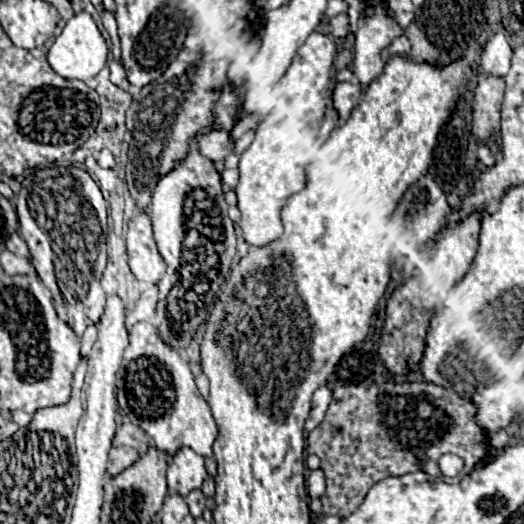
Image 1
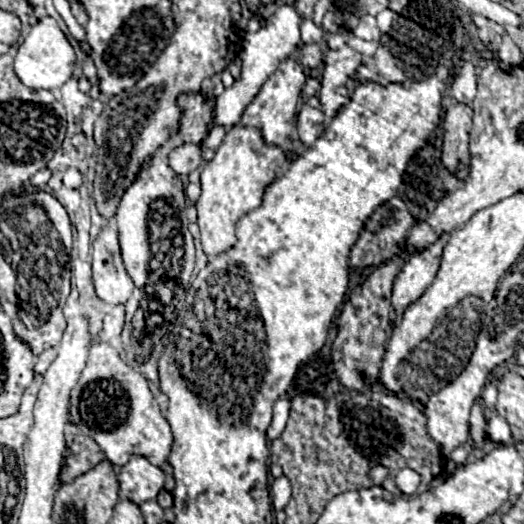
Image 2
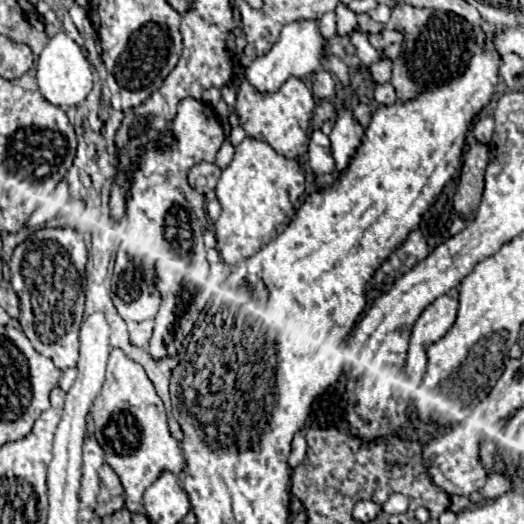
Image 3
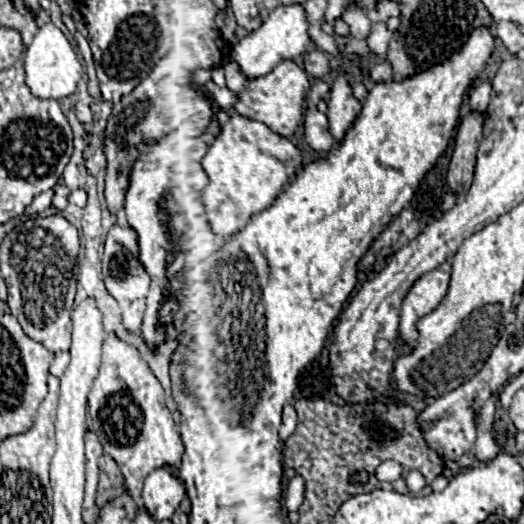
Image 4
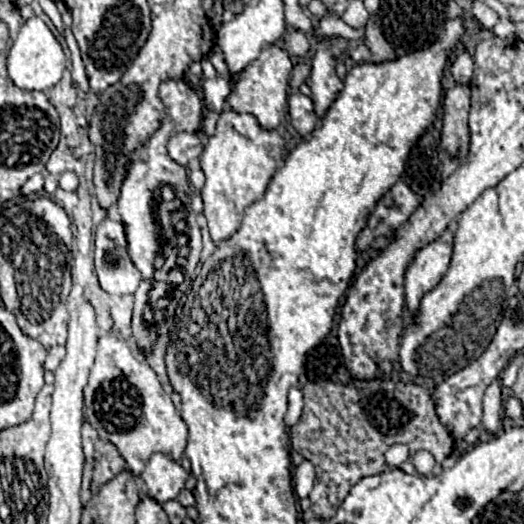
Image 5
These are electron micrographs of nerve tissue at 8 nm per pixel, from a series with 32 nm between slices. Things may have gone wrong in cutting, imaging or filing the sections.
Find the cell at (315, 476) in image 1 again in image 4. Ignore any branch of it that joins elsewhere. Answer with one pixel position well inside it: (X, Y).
(295, 494)

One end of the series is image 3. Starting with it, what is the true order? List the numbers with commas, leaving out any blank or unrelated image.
3, 4, 5, 2, 1

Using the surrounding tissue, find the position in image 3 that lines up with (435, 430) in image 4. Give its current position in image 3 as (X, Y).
(445, 464)

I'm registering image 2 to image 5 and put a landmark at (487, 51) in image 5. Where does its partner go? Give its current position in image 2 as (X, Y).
(490, 74)

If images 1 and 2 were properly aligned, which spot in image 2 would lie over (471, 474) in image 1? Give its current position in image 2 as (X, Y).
(429, 491)

